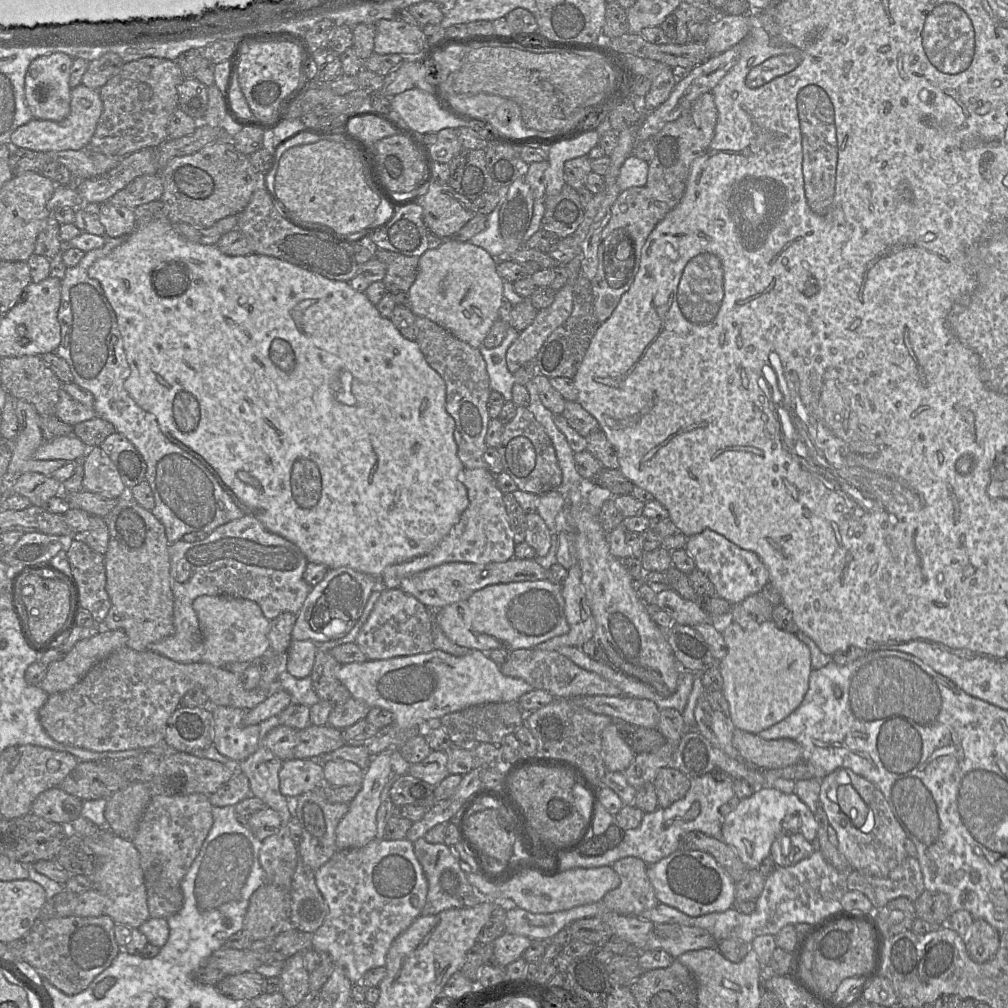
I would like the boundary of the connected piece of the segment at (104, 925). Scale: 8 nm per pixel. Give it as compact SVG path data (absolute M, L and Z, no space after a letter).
M106 914L98 917L71 915L47 920L37 919L23 937L22 960L64 994L78 994L108 968L120 953L121 947L115 939L115 924Z

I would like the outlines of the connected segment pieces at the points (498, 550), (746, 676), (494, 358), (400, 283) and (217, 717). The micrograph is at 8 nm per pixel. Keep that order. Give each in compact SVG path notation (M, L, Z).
M487 468L464 469L461 481L467 489L469 505L459 521L428 554L387 566L380 578L383 588L399 588L403 578L447 562L487 564L505 562L514 557L516 544L509 525L503 492L497 486L495 475Z
M725 620L722 635L727 654L718 662L718 668L734 728L758 734L788 717L801 705L809 688L811 653L796 635L779 629L772 620L753 628Z
M509 326L500 345L494 348L487 348L482 344L479 347L479 351L486 363L491 391L501 393L505 402L512 400L512 388L515 384L514 374L509 372L506 365L506 352L518 336L519 332Z
M376 250L374 257L386 266L386 275L382 281L387 292L408 292L417 276L419 258L387 250Z
M210 705L209 708L213 716L213 745L222 755L237 765L258 749L264 736L264 724L244 726L242 721L246 710L242 708L215 705Z

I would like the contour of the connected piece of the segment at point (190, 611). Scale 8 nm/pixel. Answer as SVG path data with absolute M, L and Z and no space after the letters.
M249 514L217 527L201 541L185 542L181 539L170 544L169 559L174 599L174 632L170 636L149 645L148 650L179 663L199 662L204 654L204 639L197 614L193 608L193 602L197 597L226 595L251 600L260 606L263 615L271 621L284 612L298 615L312 590L312 587L306 583L303 577L309 562L302 551L282 536L268 531L258 519Z

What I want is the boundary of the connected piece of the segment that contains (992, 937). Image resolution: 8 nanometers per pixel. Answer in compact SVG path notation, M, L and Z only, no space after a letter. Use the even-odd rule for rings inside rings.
M976 919L964 940L970 958L976 963L984 963L991 960L997 953L1000 932L985 920Z

